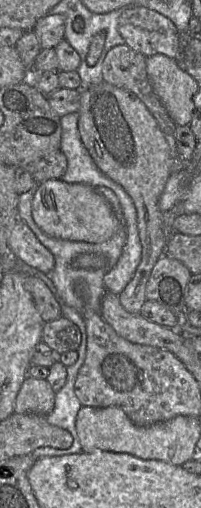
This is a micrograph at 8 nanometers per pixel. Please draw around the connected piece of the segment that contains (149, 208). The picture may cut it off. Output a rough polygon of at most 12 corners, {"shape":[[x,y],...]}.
{"shape":[[80,90],[82,143],[129,194],[141,260],[118,298],[139,313],[166,251],[158,201],[176,157],[145,104]]}

